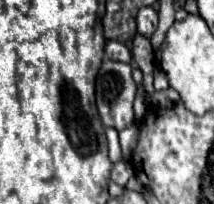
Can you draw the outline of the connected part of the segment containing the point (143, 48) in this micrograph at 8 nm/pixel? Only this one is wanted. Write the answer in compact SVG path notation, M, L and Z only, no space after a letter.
M136 34L134 40L132 40L132 56L134 56L136 66L144 74L144 88L146 88L148 96L152 96L152 92L154 92L154 88L152 88L152 72L154 72L156 64L154 64L154 52L152 52L150 40Z

